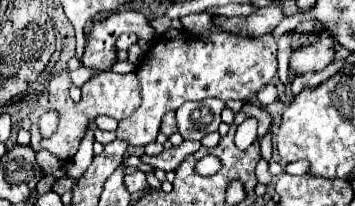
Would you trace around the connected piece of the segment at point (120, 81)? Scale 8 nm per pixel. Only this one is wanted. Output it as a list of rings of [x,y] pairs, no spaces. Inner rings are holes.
[[[69,71],[58,72],[52,82],[50,82],[50,102],[48,102],[48,108],[44,110],[56,110],[58,116],[60,116],[60,122],[58,122],[58,128],[56,132],[50,136],[50,138],[42,138],[40,132],[38,132],[38,110],[42,108],[36,108],[30,116],[32,120],[32,148],[38,152],[42,148],[50,150],[56,158],[60,158],[62,162],[68,162],[74,158],[74,154],[78,152],[78,144],[80,144],[80,138],[84,136],[84,130],[88,128],[88,124],[104,114],[104,116],[110,116],[110,118],[116,118],[116,120],[124,120],[126,116],[134,114],[138,104],[142,102],[142,96],[140,96],[140,82],[138,82],[138,76],[132,72],[132,74],[114,74],[114,72],[102,72],[102,76],[94,76],[90,78],[84,86],[82,86],[82,100],[80,102],[74,102],[70,98],[69,90],[72,85],[71,76]],[[52,102],[58,102],[58,108],[50,108]]]

